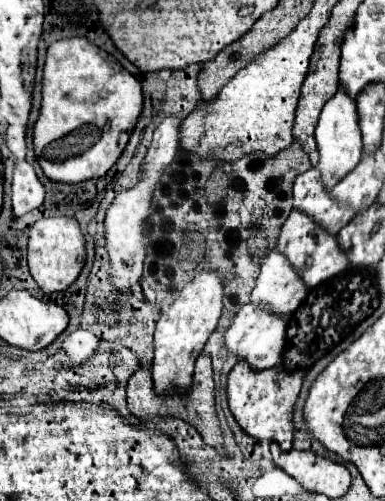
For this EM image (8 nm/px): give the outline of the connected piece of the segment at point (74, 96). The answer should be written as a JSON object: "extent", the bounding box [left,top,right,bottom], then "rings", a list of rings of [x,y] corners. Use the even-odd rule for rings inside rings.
{"extent":[33,37,143,183],"rings":[[[85,37],[55,41],[47,49],[45,75],[43,75],[43,103],[33,135],[35,155],[45,175],[51,181],[63,181],[63,183],[81,183],[87,179],[103,177],[121,157],[137,125],[137,119],[141,117],[141,111],[143,111],[141,83],[127,69],[123,69],[115,59],[111,59],[111,55],[105,49],[97,47]],[[83,127],[97,127],[97,129],[87,129],[87,133],[69,135]],[[103,127],[109,127],[109,131],[103,133]]]}

